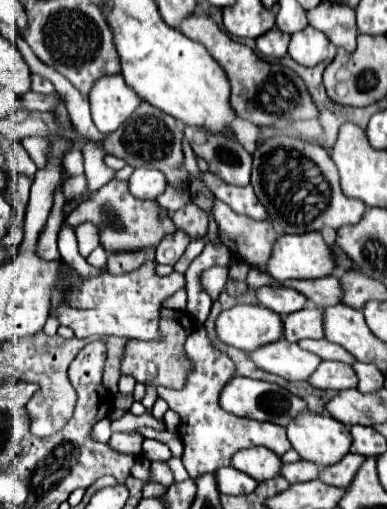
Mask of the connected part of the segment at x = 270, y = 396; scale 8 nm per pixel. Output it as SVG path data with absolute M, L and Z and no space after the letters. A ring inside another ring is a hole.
M249 377L229 379L229 383L225 383L225 389L221 389L221 393L219 393L219 405L221 405L221 409L225 409L227 413L233 413L237 417L247 417L247 419L255 419L255 421L271 421L277 425L287 425L297 413L307 409L305 401L299 399L297 395L289 393L287 389L273 385L273 383L249 379Z

